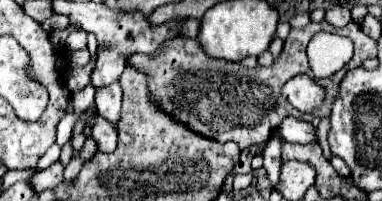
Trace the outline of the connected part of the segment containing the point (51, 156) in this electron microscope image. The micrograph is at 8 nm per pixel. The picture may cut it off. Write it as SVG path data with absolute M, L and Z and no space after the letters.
M52 144L52 146L46 150L46 154L38 160L36 168L38 168L38 170L44 170L44 168L48 168L52 162L56 162L58 158L60 158L60 146L58 146L58 144Z

